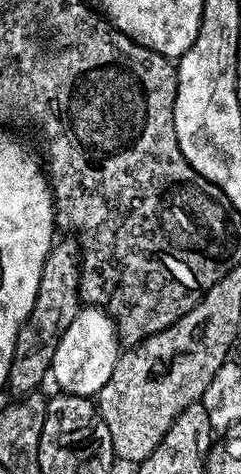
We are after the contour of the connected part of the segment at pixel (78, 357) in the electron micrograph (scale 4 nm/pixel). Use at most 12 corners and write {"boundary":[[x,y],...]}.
{"boundary":[[82,308],[57,340],[60,392],[96,398],[115,371],[113,318]]}

